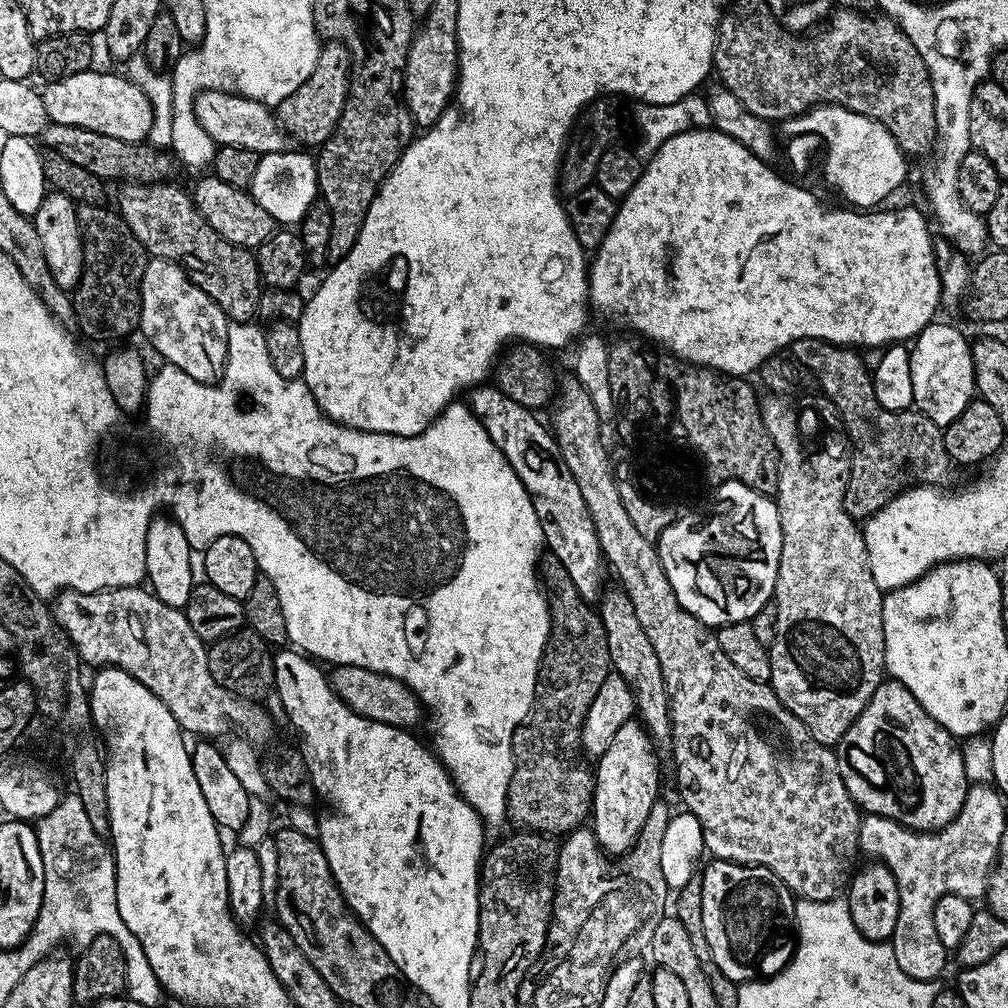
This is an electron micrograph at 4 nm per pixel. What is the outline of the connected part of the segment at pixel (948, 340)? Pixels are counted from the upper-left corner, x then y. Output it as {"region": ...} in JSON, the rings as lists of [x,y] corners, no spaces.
{"region":[[[935,320],[926,325],[911,343],[910,378],[913,379],[913,405],[941,428],[947,427],[975,395],[971,343],[954,326]]]}

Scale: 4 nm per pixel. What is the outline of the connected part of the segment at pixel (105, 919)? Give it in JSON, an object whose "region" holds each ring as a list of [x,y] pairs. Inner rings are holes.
{"region":[[[74,794],[65,795],[43,816],[35,825],[36,837],[38,838],[38,850],[42,850],[42,866],[44,867],[44,897],[42,898],[42,910],[34,922],[32,932],[19,949],[21,965],[27,966],[36,964],[44,959],[59,946],[63,940],[69,940],[76,947],[82,950],[94,938],[109,936],[114,938],[122,946],[122,954],[126,962],[126,970],[132,974],[136,968],[146,978],[152,976],[150,962],[146,958],[146,950],[142,950],[142,942],[130,934],[126,922],[122,922],[122,914],[118,914],[118,898],[116,897],[116,857],[105,837],[99,836],[90,826],[90,818],[86,818],[86,810],[82,806],[82,798]]]}

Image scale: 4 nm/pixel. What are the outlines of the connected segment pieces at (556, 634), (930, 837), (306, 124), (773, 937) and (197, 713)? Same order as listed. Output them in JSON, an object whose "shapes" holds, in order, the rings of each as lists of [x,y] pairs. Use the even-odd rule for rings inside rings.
{"shapes":[[[[555,558],[543,561],[542,584],[552,615],[552,629],[548,635],[548,647],[540,659],[540,672],[536,674],[536,700],[532,703],[527,721],[517,728],[512,739],[516,765],[510,778],[507,819],[513,820],[521,829],[557,838],[581,827],[592,807],[594,772],[589,765],[587,768],[576,761],[576,752],[580,748],[580,728],[590,710],[590,702],[594,702],[594,694],[598,694],[602,682],[610,674],[610,661],[606,630],[600,621],[599,611],[582,598],[566,570]]],[[[972,784],[969,787],[968,793],[964,798],[964,805],[960,812],[953,820],[945,825],[944,828],[938,828],[932,832],[916,832],[912,828],[908,828],[905,824],[894,822],[885,816],[874,816],[871,814],[865,815],[860,822],[860,852],[863,855],[868,855],[873,861],[885,864],[890,870],[890,874],[894,874],[894,882],[898,886],[898,898],[900,905],[898,906],[898,926],[894,926],[894,934],[890,941],[892,949],[894,950],[894,958],[898,958],[898,966],[902,966],[902,970],[906,970],[906,974],[910,974],[910,978],[915,980],[934,980],[941,974],[940,971],[944,968],[944,956],[946,956],[946,949],[942,946],[942,942],[938,942],[938,933],[934,931],[934,906],[938,902],[938,898],[942,898],[950,891],[950,884],[948,884],[948,876],[960,876],[964,872],[964,868],[976,868],[976,872],[980,878],[987,878],[992,872],[993,866],[996,865],[996,858],[1000,855],[1000,839],[1002,838],[1002,830],[1006,827],[1006,820],[1004,820],[1004,800],[1005,797],[1001,795],[995,787],[987,784]]],[[[328,42],[321,47],[318,62],[314,62],[314,71],[310,78],[294,90],[278,106],[278,119],[285,132],[293,141],[319,146],[325,144],[330,134],[338,126],[338,118],[344,109],[348,97],[348,82],[352,78],[352,59],[348,47],[339,42]]],[[[712,858],[709,861],[702,868],[702,930],[706,930],[710,954],[714,954],[714,962],[718,962],[718,970],[722,970],[726,978],[737,982],[755,980],[764,955],[779,942],[780,935],[787,928],[789,931],[793,927],[796,900],[782,878],[768,868],[755,864],[735,864],[732,860]]],[[[147,587],[107,588],[101,592],[65,590],[55,597],[54,611],[85,665],[120,668],[142,682],[174,714],[185,733],[217,738],[231,728],[240,728],[239,735],[256,746],[271,738],[271,711],[263,708],[263,703],[241,700],[218,686],[208,669],[205,641],[194,634],[181,609],[166,606]]]]}

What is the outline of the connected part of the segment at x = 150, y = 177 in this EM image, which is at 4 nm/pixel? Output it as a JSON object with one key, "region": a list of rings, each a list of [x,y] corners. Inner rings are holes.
{"region":[[[48,122],[43,126],[42,140],[45,149],[70,158],[70,162],[78,162],[90,174],[99,180],[111,182],[119,177],[128,182],[158,184],[169,179],[174,160],[163,148],[154,148],[147,142],[131,144],[122,142],[122,138],[110,138],[106,134],[98,134],[94,130],[86,130],[78,126],[62,126]]]}

